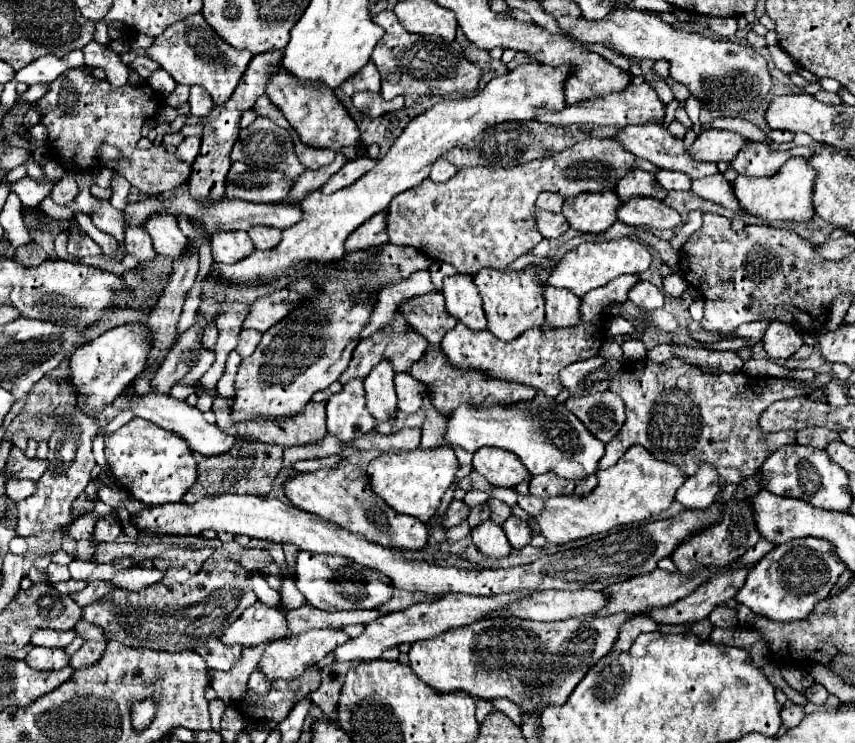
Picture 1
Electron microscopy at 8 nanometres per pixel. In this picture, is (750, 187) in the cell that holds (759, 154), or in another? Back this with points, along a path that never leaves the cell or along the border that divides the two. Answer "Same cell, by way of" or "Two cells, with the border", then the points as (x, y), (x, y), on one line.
Two cells, with the border (739, 175), (770, 179), (780, 171), (780, 168), (783, 168), (783, 165), (790, 158), (802, 157), (808, 160)

